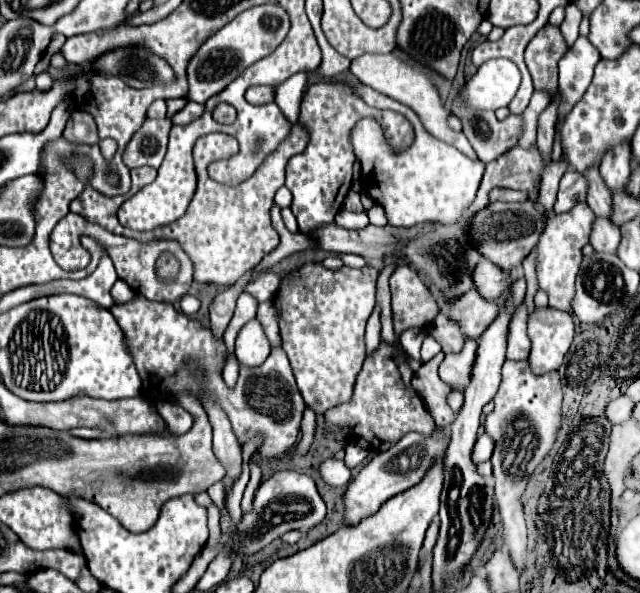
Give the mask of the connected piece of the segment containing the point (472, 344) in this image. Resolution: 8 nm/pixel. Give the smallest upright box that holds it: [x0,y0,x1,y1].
[440,340,478,390]

